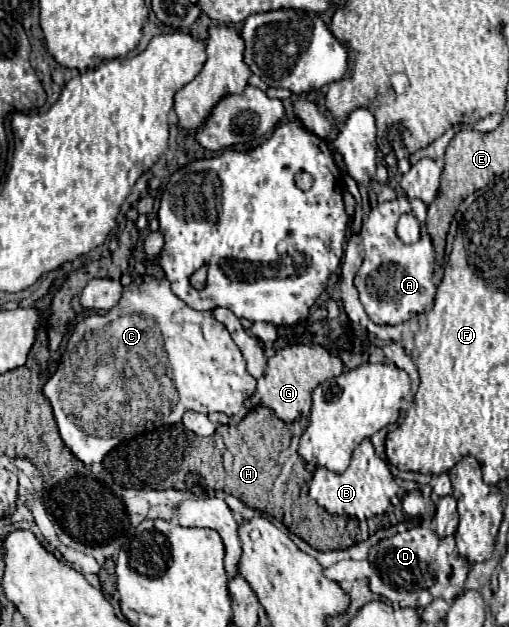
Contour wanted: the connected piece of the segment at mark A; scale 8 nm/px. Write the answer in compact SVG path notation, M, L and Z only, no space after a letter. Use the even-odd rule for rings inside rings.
M398 195L394 201L386 201L372 209L362 221L360 235L366 257L356 275L356 283L362 283L368 293L370 301L364 303L364 311L376 325L398 325L416 313L428 311L434 303L436 287L432 285L432 241L420 241L416 245L402 243L396 235L396 221L404 213L410 213L410 201L406 195Z

